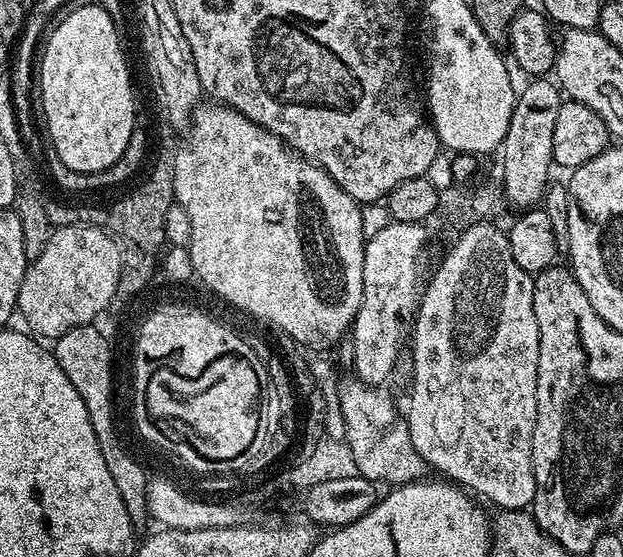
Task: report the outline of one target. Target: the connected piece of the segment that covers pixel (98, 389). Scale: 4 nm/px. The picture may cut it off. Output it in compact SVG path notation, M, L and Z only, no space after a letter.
M92 324L80 325L67 331L52 342L53 358L63 367L63 375L71 379L71 387L79 391L79 399L83 399L83 407L87 407L87 415L91 415L91 427L95 427L95 439L99 439L99 447L103 451L103 463L107 463L107 471L115 479L115 487L119 487L119 495L127 507L127 515L131 515L134 526L144 526L144 478L141 470L122 452L120 441L111 437L109 425L109 357L105 342L92 331Z

